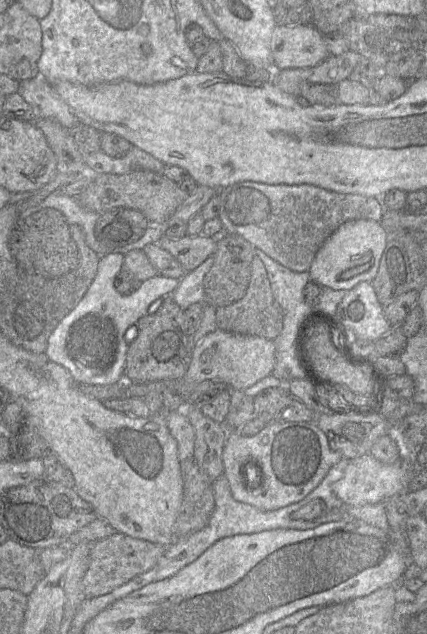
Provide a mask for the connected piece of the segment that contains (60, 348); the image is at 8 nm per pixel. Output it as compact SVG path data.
M123 254L100 256L97 274L78 305L57 325L48 339L45 354L65 367L80 384L110 385L124 382L128 345L137 334L138 320L159 298L171 296L179 280L156 275L141 282L132 294L123 296L114 287L114 280L123 266Z

